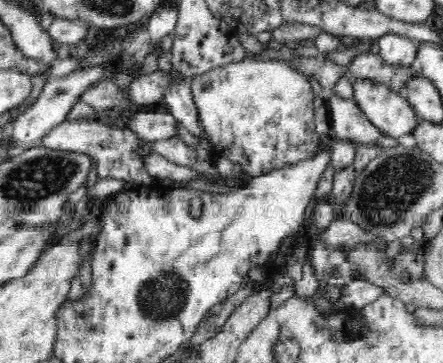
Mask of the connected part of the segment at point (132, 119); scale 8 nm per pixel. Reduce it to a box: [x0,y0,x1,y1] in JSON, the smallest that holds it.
[125,110,180,143]

